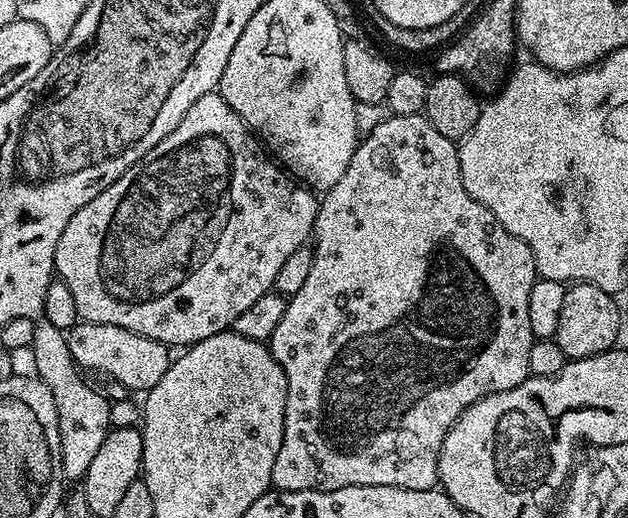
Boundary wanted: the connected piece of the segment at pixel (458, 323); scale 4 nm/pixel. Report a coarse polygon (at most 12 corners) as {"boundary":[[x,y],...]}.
{"boundary":[[423,113],[269,342],[278,491],[439,485],[526,381],[533,251]]}

